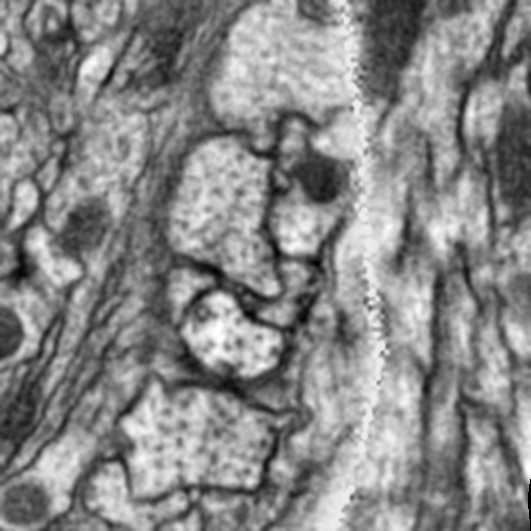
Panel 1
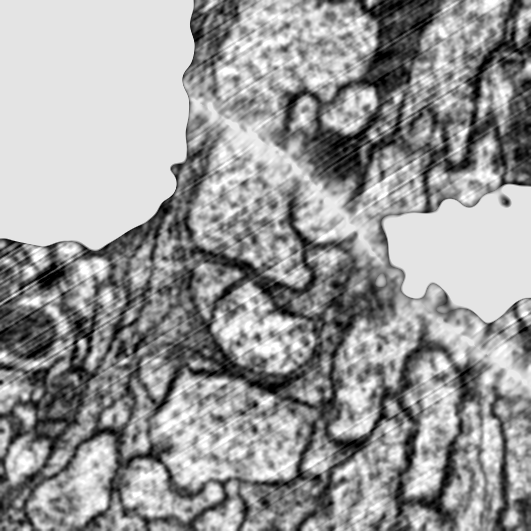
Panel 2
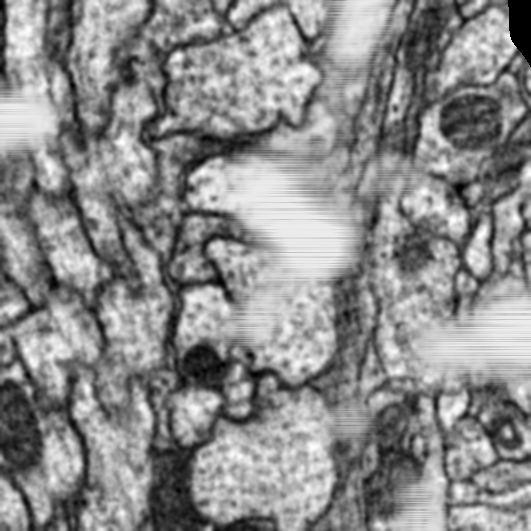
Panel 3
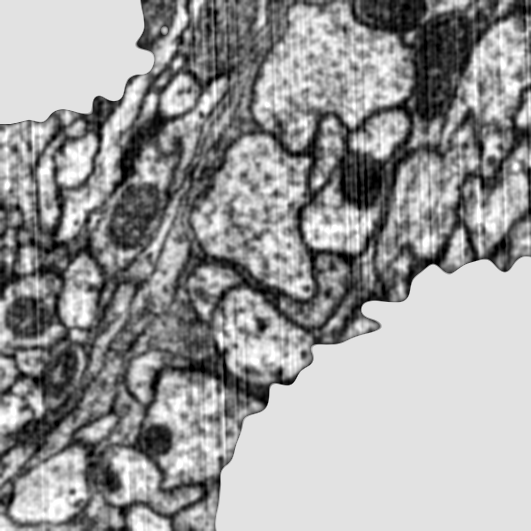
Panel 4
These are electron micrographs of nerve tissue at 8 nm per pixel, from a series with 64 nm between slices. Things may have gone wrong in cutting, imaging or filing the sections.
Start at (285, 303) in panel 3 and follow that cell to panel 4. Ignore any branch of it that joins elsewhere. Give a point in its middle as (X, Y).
(250, 216)

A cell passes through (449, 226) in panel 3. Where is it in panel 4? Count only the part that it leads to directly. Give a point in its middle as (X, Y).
(82, 282)

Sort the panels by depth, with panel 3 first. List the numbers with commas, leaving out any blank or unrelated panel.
3, 1, 2, 4

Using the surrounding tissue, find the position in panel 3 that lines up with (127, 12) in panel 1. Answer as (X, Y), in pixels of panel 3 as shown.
(439, 467)

